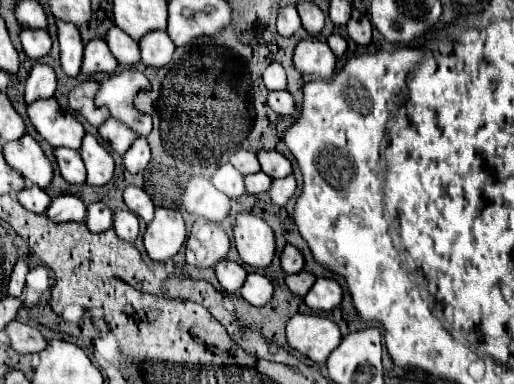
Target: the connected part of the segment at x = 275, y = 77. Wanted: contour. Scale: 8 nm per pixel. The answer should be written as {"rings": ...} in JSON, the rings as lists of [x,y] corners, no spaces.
{"rings":[[[270,63],[264,71],[264,85],[268,91],[280,91],[286,89],[286,73],[282,69],[282,65],[278,63]]]}

